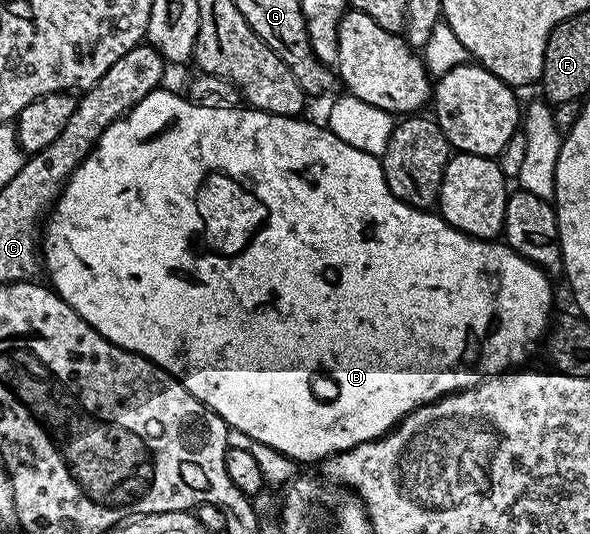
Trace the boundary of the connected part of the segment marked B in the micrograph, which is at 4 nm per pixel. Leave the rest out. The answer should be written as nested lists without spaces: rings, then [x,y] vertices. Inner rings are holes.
[[[166,87],[154,89],[148,95],[144,95],[144,99],[140,99],[137,107],[112,122],[104,131],[104,135],[100,135],[100,139],[94,144],[89,155],[75,167],[70,180],[63,185],[57,201],[49,210],[48,220],[44,225],[44,236],[40,241],[40,261],[45,272],[46,269],[50,272],[51,282],[49,281],[49,284],[54,292],[64,299],[64,303],[68,303],[74,308],[76,315],[80,315],[80,319],[87,321],[97,333],[104,335],[104,339],[108,339],[114,345],[140,355],[151,361],[153,365],[158,365],[164,371],[168,371],[189,393],[196,395],[196,399],[200,399],[200,403],[204,403],[213,413],[220,415],[220,419],[224,419],[230,429],[239,429],[244,435],[280,451],[286,457],[291,457],[295,463],[302,463],[302,461],[321,463],[332,453],[343,453],[360,443],[376,441],[379,437],[386,436],[410,412],[419,409],[421,405],[426,405],[429,401],[438,401],[442,397],[447,397],[449,393],[459,393],[461,389],[471,389],[473,385],[479,385],[487,377],[497,377],[500,373],[521,366],[518,364],[525,359],[526,349],[532,348],[538,340],[538,344],[543,340],[544,334],[551,324],[550,304],[554,301],[550,281],[546,278],[549,277],[547,270],[526,261],[516,250],[505,243],[494,245],[498,243],[490,239],[467,237],[459,229],[453,229],[437,212],[423,211],[408,203],[398,201],[396,195],[392,195],[392,191],[384,179],[381,160],[356,147],[348,147],[348,143],[344,143],[344,139],[337,137],[329,127],[322,126],[321,129],[320,126],[313,125],[310,121],[302,121],[301,116],[272,115],[264,112],[263,109],[200,107],[196,103],[192,103],[189,97],[181,92],[178,93],[169,93]]]

